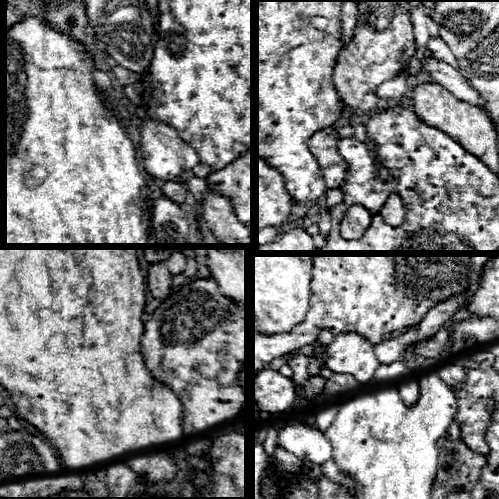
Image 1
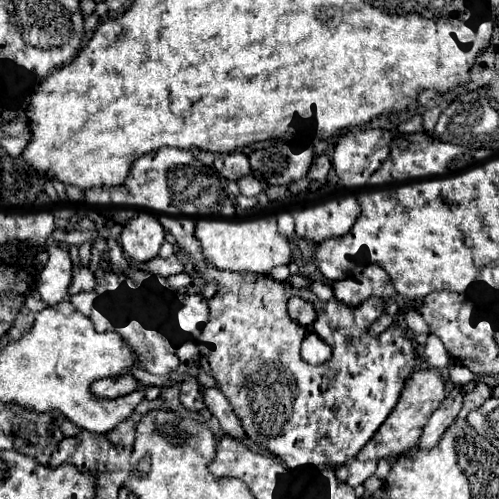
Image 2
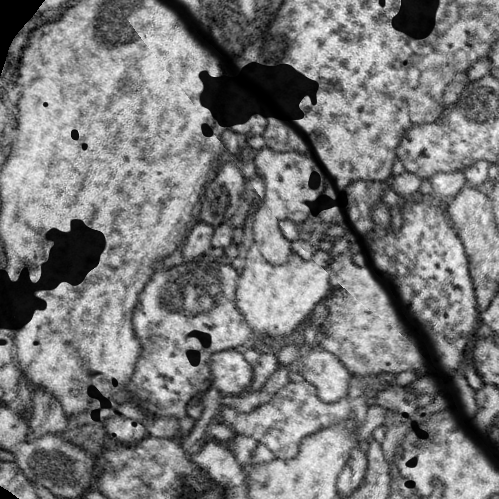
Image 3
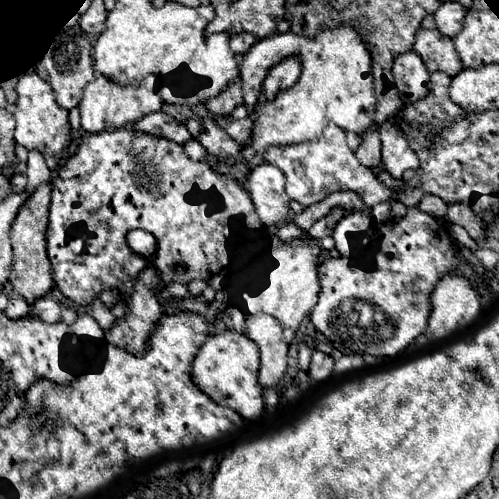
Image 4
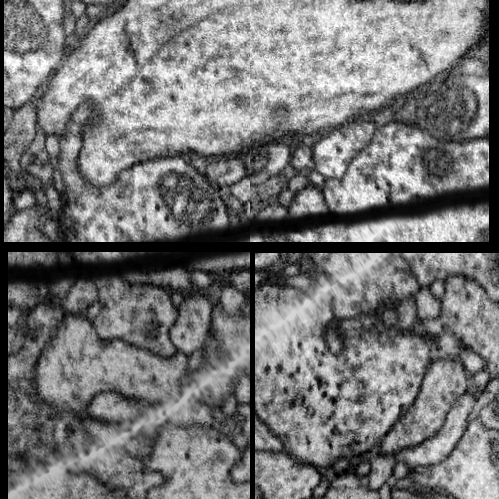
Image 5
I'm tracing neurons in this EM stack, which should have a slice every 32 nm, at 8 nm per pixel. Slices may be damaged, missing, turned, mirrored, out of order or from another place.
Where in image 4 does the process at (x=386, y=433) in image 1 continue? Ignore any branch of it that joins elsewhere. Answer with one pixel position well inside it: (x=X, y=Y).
(x=335, y=86)

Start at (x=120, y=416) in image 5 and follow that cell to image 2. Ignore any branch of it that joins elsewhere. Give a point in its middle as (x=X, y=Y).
(x=104, y=388)

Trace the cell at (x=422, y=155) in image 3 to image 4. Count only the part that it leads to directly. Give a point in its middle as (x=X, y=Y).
(x=1, y=354)

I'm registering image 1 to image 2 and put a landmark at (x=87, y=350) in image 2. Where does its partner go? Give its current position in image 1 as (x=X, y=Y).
(x=373, y=410)

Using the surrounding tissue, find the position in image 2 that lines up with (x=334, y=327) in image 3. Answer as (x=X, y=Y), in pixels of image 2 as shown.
(x=232, y=301)

